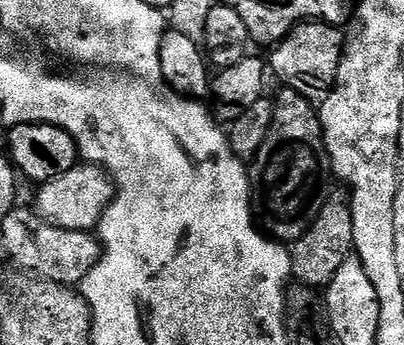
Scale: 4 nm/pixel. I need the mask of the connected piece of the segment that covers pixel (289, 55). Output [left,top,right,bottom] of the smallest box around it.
[270,22,344,106]

